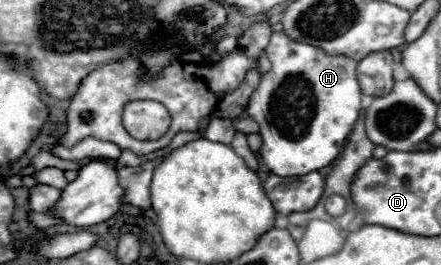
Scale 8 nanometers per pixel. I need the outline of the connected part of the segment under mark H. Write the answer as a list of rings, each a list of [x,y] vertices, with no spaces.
[[[274,33],[266,55],[272,63],[270,71],[262,73],[260,85],[254,89],[246,113],[258,123],[262,147],[260,157],[264,165],[280,177],[300,177],[304,173],[320,171],[328,167],[340,153],[342,143],[350,135],[358,115],[360,115],[360,87],[356,81],[356,61],[344,55],[328,55],[324,49],[316,49],[316,45],[304,45],[300,41],[292,41],[286,33]]]

